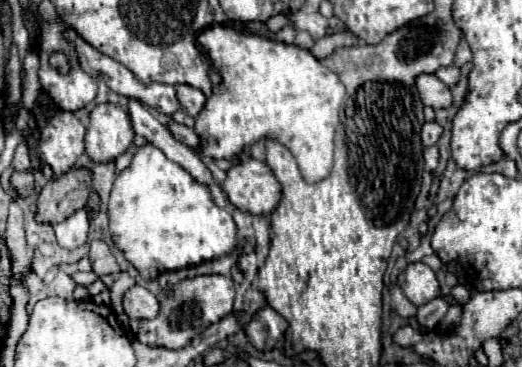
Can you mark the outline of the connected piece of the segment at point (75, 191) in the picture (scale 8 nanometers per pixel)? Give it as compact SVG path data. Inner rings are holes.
M71 168L57 180L49 180L39 194L39 222L61 222L73 212L81 210L89 200L91 188L91 170Z

